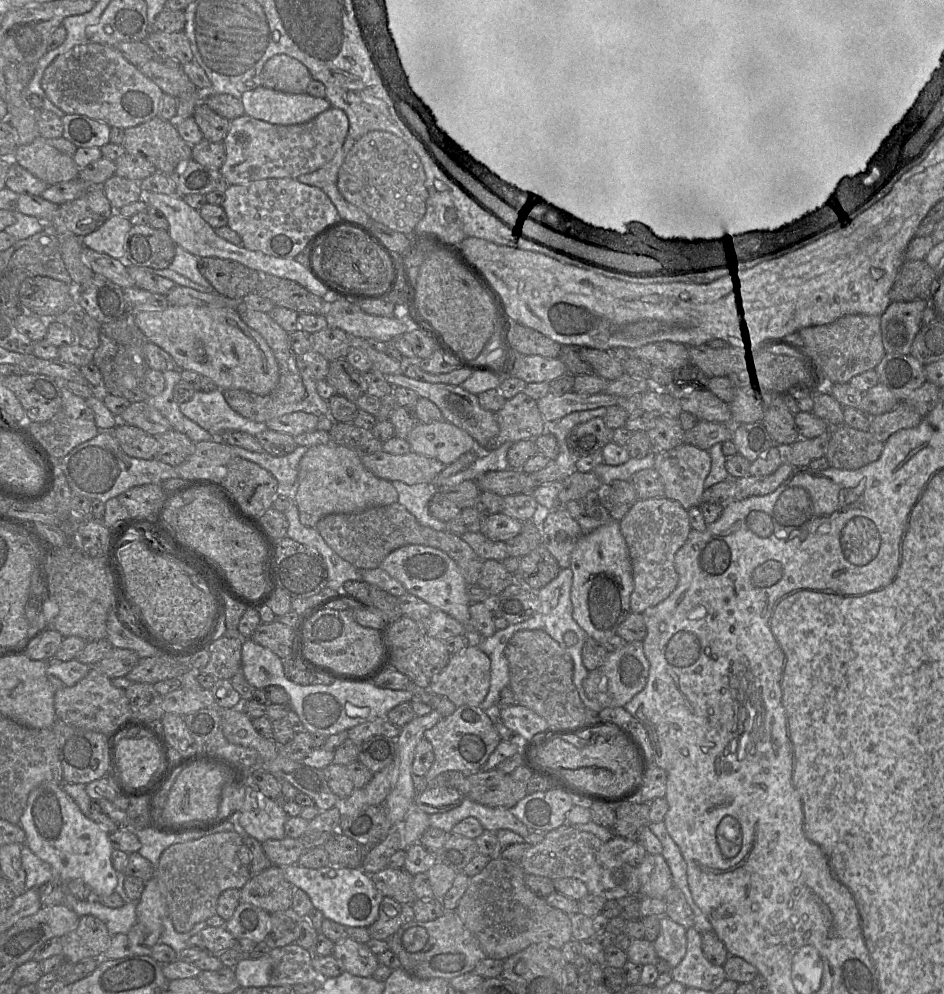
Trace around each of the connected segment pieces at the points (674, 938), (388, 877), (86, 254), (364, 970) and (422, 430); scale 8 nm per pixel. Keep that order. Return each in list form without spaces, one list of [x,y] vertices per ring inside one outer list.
[[[666,915],[661,917],[661,929],[653,942],[659,958],[663,958],[674,968],[684,958],[687,951],[687,929]]]
[[[386,867],[370,875],[377,890],[400,904],[413,904],[416,900],[412,889],[413,875],[404,868]]]
[[[84,248],[82,262],[91,269],[95,276],[106,278],[123,289],[135,287],[128,273],[128,266],[123,260]]]
[[[350,937],[335,943],[332,955],[342,962],[345,971],[359,977],[372,977],[380,964],[366,944]]]
[[[440,420],[419,422],[408,434],[411,451],[452,464],[463,454],[477,449],[476,440],[454,424]]]

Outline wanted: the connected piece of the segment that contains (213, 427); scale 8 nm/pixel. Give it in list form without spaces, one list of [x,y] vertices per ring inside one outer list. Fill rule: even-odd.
[[[223,390],[196,391],[193,397],[179,403],[181,412],[214,437],[227,430],[238,430],[256,435],[268,429],[265,422],[253,421],[233,410],[224,398]]]

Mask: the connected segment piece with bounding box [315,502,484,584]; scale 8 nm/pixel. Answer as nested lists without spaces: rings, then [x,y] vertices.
[[[398,502],[359,513],[328,514],[322,517],[315,527],[336,554],[358,569],[380,567],[389,553],[409,544],[430,546],[447,553],[460,568],[467,584],[478,582],[484,562],[460,535],[420,524],[415,516]]]

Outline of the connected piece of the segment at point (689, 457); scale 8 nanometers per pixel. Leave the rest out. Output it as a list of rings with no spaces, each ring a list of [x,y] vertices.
[[[683,443],[672,450],[654,454],[654,469],[662,478],[664,496],[679,502],[686,510],[690,510],[693,507],[700,507],[702,495],[705,490],[704,482],[711,470],[711,456],[708,450]]]

